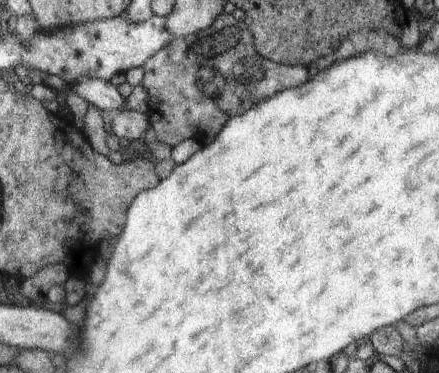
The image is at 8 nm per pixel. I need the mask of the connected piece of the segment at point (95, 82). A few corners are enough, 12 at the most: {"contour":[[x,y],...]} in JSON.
{"contour":[[84,77],[68,88],[112,114],[126,103],[117,86]]}

